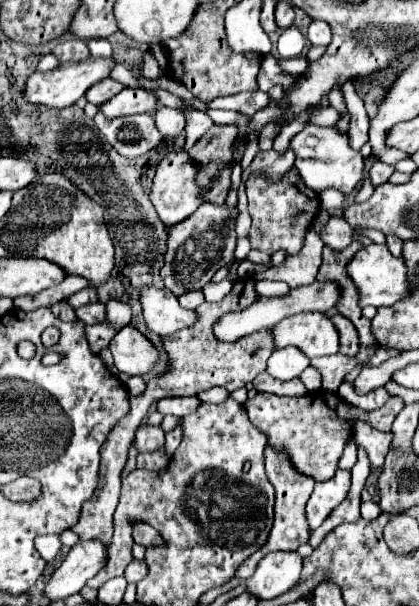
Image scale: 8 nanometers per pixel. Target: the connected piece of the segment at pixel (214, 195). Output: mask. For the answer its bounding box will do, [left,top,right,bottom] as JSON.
[191,125,237,205]

